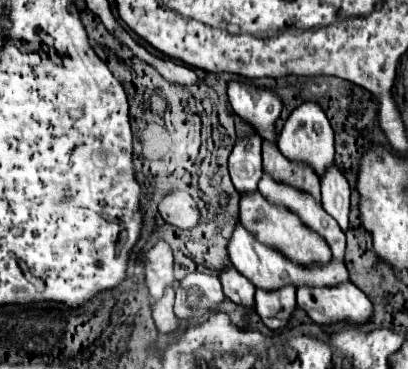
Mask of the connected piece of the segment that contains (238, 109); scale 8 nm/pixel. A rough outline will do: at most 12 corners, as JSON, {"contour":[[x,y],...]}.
{"contour":[[232,81],[234,113],[276,143],[282,101],[272,91]]}

